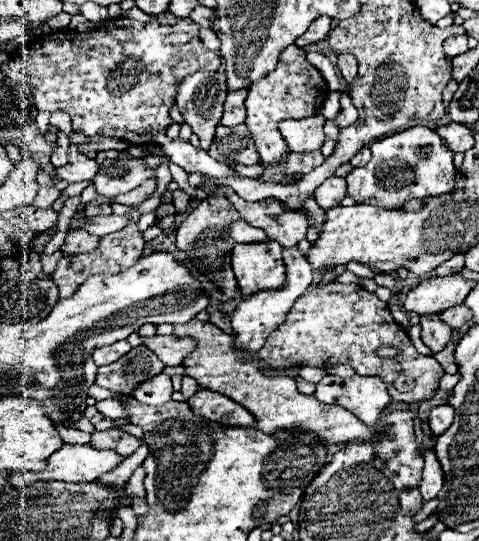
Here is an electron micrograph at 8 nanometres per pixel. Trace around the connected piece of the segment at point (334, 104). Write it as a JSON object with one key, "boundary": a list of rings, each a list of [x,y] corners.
{"boundary":[[[341,90],[329,92],[329,96],[327,96],[327,100],[325,100],[323,108],[321,108],[321,114],[323,114],[327,120],[333,120],[333,118],[337,116],[337,112],[339,112],[339,96],[341,96],[341,94],[343,94]]]}

